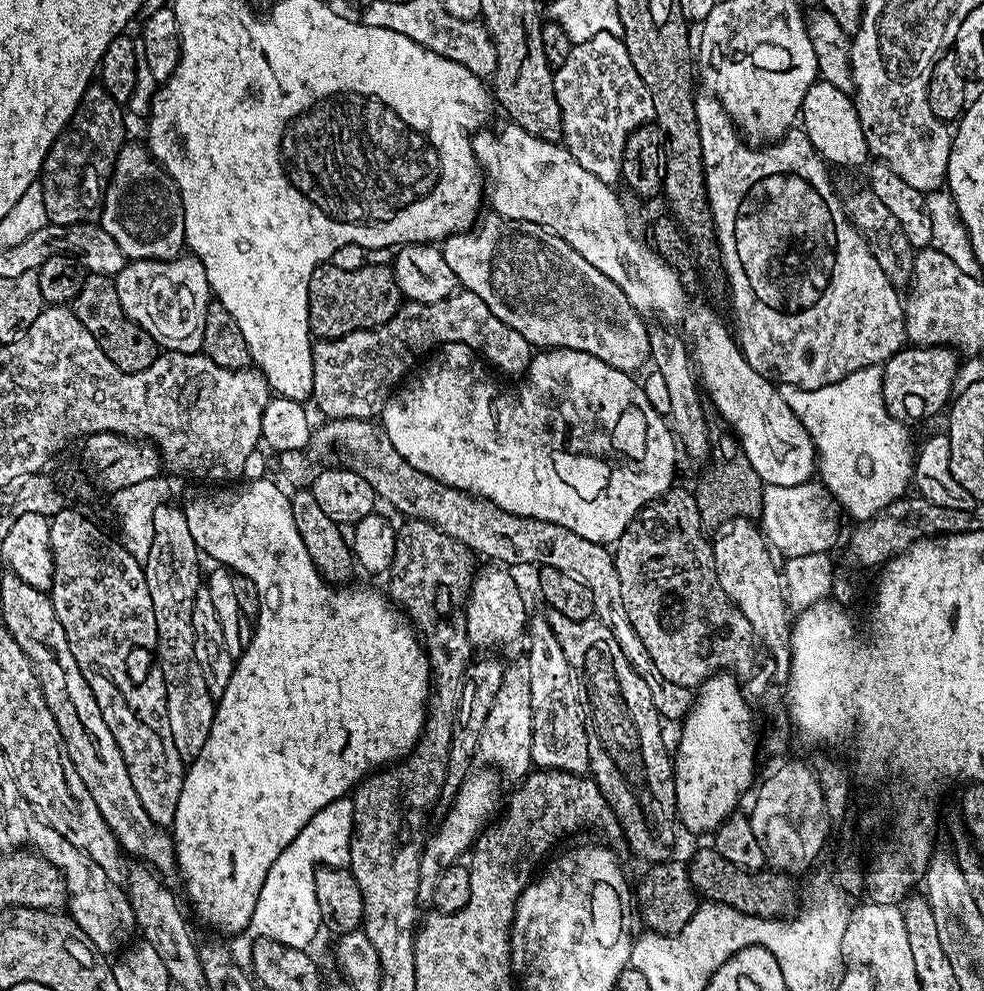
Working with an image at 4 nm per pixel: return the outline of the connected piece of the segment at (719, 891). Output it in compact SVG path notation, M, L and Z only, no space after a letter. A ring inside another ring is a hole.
M712 846L694 853L686 871L692 887L705 901L725 904L742 914L775 920L787 917L797 907L796 888L789 873L775 870L747 872L734 866L734 862L726 862L726 858L722 858L722 854L718 854Z

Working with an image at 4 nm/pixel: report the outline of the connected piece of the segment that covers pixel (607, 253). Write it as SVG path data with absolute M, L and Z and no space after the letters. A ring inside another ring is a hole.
M508 122L508 123L505 123L505 125L506 125L506 126L505 126L505 128L504 128L504 129L502 129L502 130L501 130L501 132L484 132L484 131L485 131L485 130L480 130L480 131L477 131L477 132L476 132L476 133L475 133L475 135L473 135L473 137L472 137L472 152L473 152L473 154L475 154L475 156L476 156L476 162L477 162L477 165L479 165L479 167L480 167L480 168L481 168L481 169L482 169L482 172L483 172L483 175L484 175L484 176L485 176L485 177L486 177L486 184L487 184L487 187L488 187L488 184L489 184L489 186L490 186L490 187L492 187L492 189L490 189L490 190L489 190L489 192L488 192L488 189L487 189L487 192L486 192L486 196L487 196L487 199L488 199L488 196L489 196L489 198L490 198L490 199L492 199L492 208L491 208L491 211L492 211L492 212L493 212L493 213L495 213L495 215L498 215L498 216L505 216L505 217L506 217L506 219L508 219L508 220L521 220L521 221L522 221L522 222L534 222L534 223L535 223L535 224L537 224L537 225L538 225L538 226L542 226L542 227L543 227L543 228L544 228L544 229L545 229L545 230L546 230L546 231L547 231L547 232L553 232L553 234L554 234L554 235L555 235L555 236L557 236L557 237L558 237L558 238L562 238L562 239L563 239L563 240L565 240L565 241L566 241L566 243L568 243L568 244L569 244L569 245L570 245L570 246L574 246L574 250L578 250L578 254L582 254L582 258L586 258L586 262L590 262L590 266L598 266L598 270L602 270L602 274L606 274L606 278L610 278L610 282L614 282L614 283L615 283L615 284L616 284L616 285L618 285L618 287L620 287L620 289L621 289L621 290L622 290L622 294L626 294L626 298L630 298L630 302L631 302L631 303L632 303L632 305L633 305L633 306L635 306L635 308L636 308L636 310L637 310L637 312L639 312L639 313L641 313L641 314L647 314L647 312L657 312L657 314L658 314L658 315L660 315L660 316L661 316L661 318L662 318L662 319L664 319L664 320L665 320L665 321L664 321L664 320L661 320L661 321L663 321L663 323L664 323L664 324L665 324L665 325L668 325L668 326L676 326L676 325L672 325L672 324L680 324L680 328L681 328L681 329L680 329L680 328L679 328L679 331L680 331L680 332L681 332L681 333L682 333L682 336L683 336L683 339L684 339L684 340L685 340L685 341L686 341L686 344L687 344L687 347L688 347L688 348L689 348L689 349L690 349L690 360L691 360L691 362L692 362L692 364L693 364L693 365L694 365L694 371L695 371L695 373L696 373L696 375L697 375L697 377L698 377L698 384L699 384L699 387L700 387L700 388L701 388L701 389L703 389L703 391L704 391L704 392L705 392L705 393L706 393L706 396L707 396L707 399L708 399L708 400L709 400L709 401L710 401L710 404L711 404L711 400L710 400L710 399L712 399L712 404L713 404L713 406L714 406L714 407L716 407L716 412L717 412L717 414L718 414L718 415L720 415L720 416L721 416L721 418L722 418L722 419L724 419L724 420L725 420L725 422L726 422L726 423L728 423L728 424L729 424L729 426L730 426L730 427L732 427L732 428L729 428L729 429L730 429L730 432L731 432L731 435L733 435L733 436L735 436L735 437L736 437L736 439L737 439L737 440L739 440L739 442L740 442L740 448L741 448L741 450L742 450L742 451L743 451L743 452L744 452L744 453L745 453L745 454L746 454L746 458L750 458L750 466L754 466L754 470L755 470L755 471L756 471L756 473L757 473L757 474L758 474L758 478L762 478L762 479L763 479L763 480L764 480L764 483L765 483L765 485L770 485L770 484L773 484L773 485L774 485L774 486L798 486L798 485L799 485L799 484L806 484L806 483L809 483L809 481L811 481L811 480L812 480L812 479L813 479L813 476L814 476L814 473L815 473L815 472L816 472L816 471L817 471L817 468L818 468L818 453L817 453L817 451L816 451L816 443L815 443L815 442L814 442L814 441L812 441L812 439L811 439L811 438L810 438L810 434L809 434L809 433L808 433L808 432L807 432L807 431L806 431L806 430L805 430L805 429L804 429L804 423L803 423L803 422L802 422L802 421L800 421L800 419L799 419L799 418L797 418L797 417L796 417L796 415L795 415L795 414L794 414L794 410L790 410L790 406L786 406L786 402L785 402L785 401L784 401L784 399L783 399L783 398L782 398L782 394L781 394L781 393L780 393L780 390L779 390L779 387L777 387L777 385L776 385L776 384L775 384L775 383L773 383L773 381L770 381L770 380L767 380L767 378L765 378L765 377L764 377L764 376L763 376L763 375L762 375L762 374L758 374L758 370L754 370L754 366L750 366L750 362L746 362L746 358L745 358L745 357L744 357L744 355L742 355L742 354L741 354L741 352L740 352L740 346L739 346L739 343L738 343L738 340L737 340L737 337L736 337L736 336L735 336L735 335L733 335L733 333L732 333L732 332L731 332L731 331L730 331L730 328L729 328L729 332L730 332L730 333L728 333L728 328L727 328L727 326L726 326L726 325L724 325L724 324L723 324L723 322L722 322L722 321L720 321L720 320L719 320L719 318L718 318L718 317L716 317L716 316L715 316L715 314L714 314L714 313L712 313L712 312L711 312L711 310L710 310L710 309L708 309L708 308L703 308L703 306L702 306L702 305L700 305L700 304L691 304L691 302L692 302L692 300L691 300L691 299L690 299L690 296L689 296L689 295L688 295L688 294L687 294L687 293L685 293L685 292L684 292L684 290L683 290L683 288L682 288L682 286L681 286L681 285L680 285L680 282L678 282L678 276L676 276L676 274L675 274L675 272L674 272L674 270L672 270L672 269L671 269L671 268L670 268L670 266L668 266L668 265L667 265L667 264L666 264L666 262L665 262L665 261L664 261L664 260L663 260L663 258L662 258L662 257L660 257L660 256L659 256L659 254L658 254L658 253L657 253L657 252L656 252L656 251L655 251L655 250L653 250L653 249L652 249L652 248L651 248L651 247L649 247L649 245L648 245L648 244L647 244L647 243L645 243L645 245L644 245L644 244L643 244L643 242L642 242L642 241L640 241L640 240L639 240L639 238L638 238L638 237L636 237L636 236L635 236L635 234L634 234L634 233L632 233L632 228L631 228L631 226L630 226L630 225L628 225L628 216L627 216L627 214L626 214L626 213L624 213L624 208L623 208L623 206L622 206L622 205L620 205L620 200L619 200L619 198L618 198L618 197L616 197L616 192L615 192L615 191L616 191L616 190L617 190L617 189L616 189L616 188L615 188L615 187L613 187L613 185L611 185L611 184L607 184L607 183L606 183L606 182L602 182L602 178L594 178L594 174L590 174L590 170L585 170L585 169L584 169L584 167L582 167L582 166L581 166L581 165L580 165L580 163L578 163L578 161L577 161L577 160L575 160L575 158L573 158L573 157L572 157L572 155L571 155L571 154L569 154L569 153L568 153L568 150L567 150L567 148L565 148L565 147L564 147L564 145L563 145L563 143L560 143L560 142L557 142L557 141L555 141L555 140L543 140L543 139L542 139L542 138L538 138L538 137L537 137L537 136L535 136L535 135L534 135L534 134L530 134L530 133L529 133L529 132L527 132L527 131L526 131L526 130L522 130L522 129L521 129L521 128L519 128L519 126L517 126L517 125L516 125L516 124L514 124L514 123L511 123L511 122Z

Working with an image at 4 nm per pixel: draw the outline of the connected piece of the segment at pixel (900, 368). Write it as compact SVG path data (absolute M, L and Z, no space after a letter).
M905 346L901 348L889 360L884 361L882 365L882 398L886 402L886 410L890 410L892 417L900 420L905 426L911 425L911 420L928 420L940 411L943 413L953 399L952 387L961 361L961 357L949 347L921 348L919 346Z

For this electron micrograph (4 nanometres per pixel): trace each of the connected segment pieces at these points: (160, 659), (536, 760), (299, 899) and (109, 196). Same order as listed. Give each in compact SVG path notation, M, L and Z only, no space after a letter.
M163 503L154 510L153 534L143 566L150 602L153 603L156 662L160 665L166 686L170 734L174 734L174 746L178 754L185 762L191 762L202 746L206 746L212 719L216 717L216 705L210 690L206 690L206 678L202 678L198 658L194 658L192 622L194 598L201 587L200 551L191 537L183 509L170 505Z
M533 617L526 630L529 640L526 662L530 668L530 706L528 717L531 720L531 758L535 767L554 768L575 775L585 775L589 771L589 738L588 729L584 721L584 712L580 701L580 694L574 679L571 664L565 658L565 652L558 645L553 628L547 619Z
M348 798L330 802L306 822L298 838L294 838L270 866L270 874L266 874L266 882L258 894L258 906L254 906L248 927L231 937L232 957L236 961L242 966L250 965L252 944L259 937L276 939L294 948L309 947L308 943L322 932L318 898L314 894L317 867L348 868L353 828L354 806Z
M125 143L112 167L112 177L104 188L104 199L98 209L98 223L101 228L118 242L118 250L129 261L154 259L169 260L181 255L184 243L184 207L176 183L168 177L168 171L153 160L152 153L143 143Z

